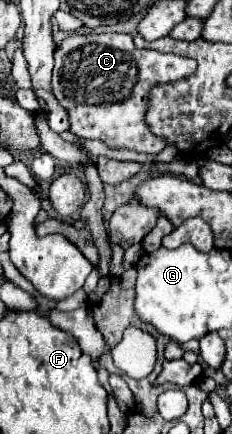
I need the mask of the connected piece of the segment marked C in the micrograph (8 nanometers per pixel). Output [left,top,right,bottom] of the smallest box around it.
[51,33,197,155]

